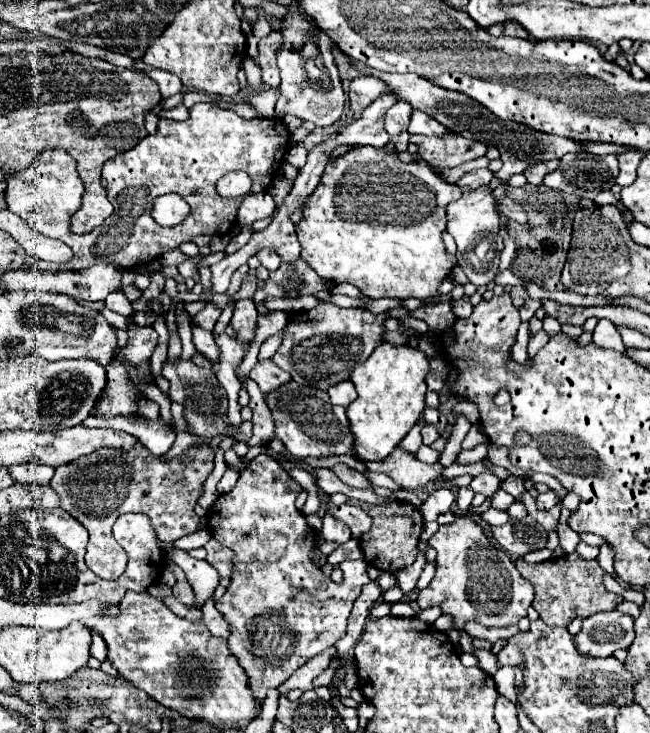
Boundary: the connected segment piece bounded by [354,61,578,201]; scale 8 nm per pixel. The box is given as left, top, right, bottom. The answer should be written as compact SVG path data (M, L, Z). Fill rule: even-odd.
M354 61L354 67L360 73L364 73L364 75L372 75L372 77L382 79L390 93L394 93L398 99L410 103L414 109L424 111L426 115L430 115L432 119L436 119L438 123L448 127L450 131L460 133L460 135L464 135L468 139L476 139L476 141L486 143L486 145L494 145L500 151L500 159L504 163L504 167L498 173L494 173L494 177L500 181L500 185L493 190L494 198L497 201L505 197L504 186L508 183L508 177L512 177L516 173L522 173L530 165L536 165L536 163L542 163L542 161L550 161L550 159L562 159L568 151L578 151L578 143L574 143L572 139L564 139L564 137L532 131L530 127L524 127L520 123L500 121L486 107L482 107L474 99L468 99L468 95L460 95L458 91L444 91L444 87L436 87L434 83L428 83L428 79L424 79L420 75L382 73L382 71L376 71L372 67L366 67L360 61Z

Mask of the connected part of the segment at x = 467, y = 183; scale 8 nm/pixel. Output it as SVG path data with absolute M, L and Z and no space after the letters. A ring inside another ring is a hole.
M476 169L472 173L466 173L464 177L458 179L458 185L460 187L470 187L470 189L476 189L480 185L490 185L492 181L492 171L488 169Z

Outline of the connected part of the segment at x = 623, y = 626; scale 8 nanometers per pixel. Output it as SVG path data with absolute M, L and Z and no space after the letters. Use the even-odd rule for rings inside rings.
M618 609L596 613L584 619L582 631L574 637L580 653L610 657L616 649L626 649L634 641L634 619Z

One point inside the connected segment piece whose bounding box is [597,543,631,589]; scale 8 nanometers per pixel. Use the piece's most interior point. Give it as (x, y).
(605, 558)

